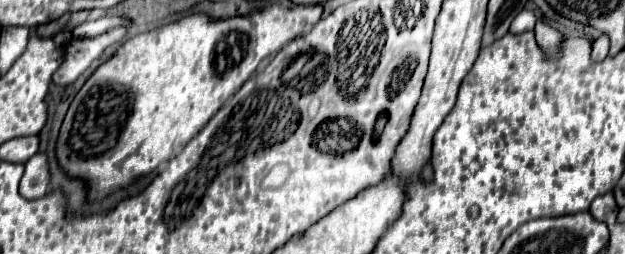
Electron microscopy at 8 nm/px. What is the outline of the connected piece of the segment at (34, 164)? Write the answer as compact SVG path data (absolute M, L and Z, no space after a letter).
M38 153L34 155L24 169L22 181L20 181L20 195L24 199L40 199L48 193L48 163L46 163L46 155Z

